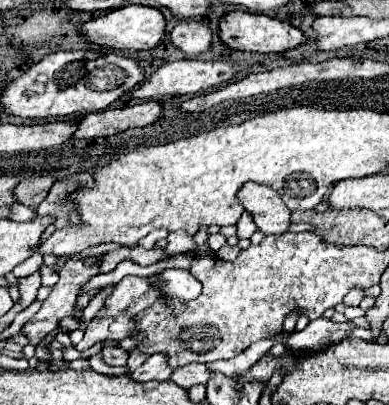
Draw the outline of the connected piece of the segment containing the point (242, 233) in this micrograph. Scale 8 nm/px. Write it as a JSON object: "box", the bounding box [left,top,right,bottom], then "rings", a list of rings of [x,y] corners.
{"box":[236,212,256,238],"rings":[[[244,212],[240,216],[236,228],[238,228],[238,238],[250,238],[256,232],[256,226],[254,226],[254,220],[250,218],[250,212]]]}

